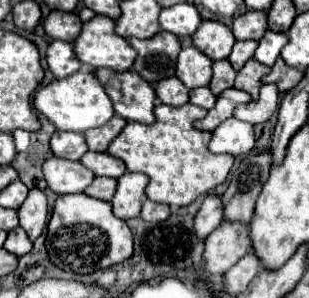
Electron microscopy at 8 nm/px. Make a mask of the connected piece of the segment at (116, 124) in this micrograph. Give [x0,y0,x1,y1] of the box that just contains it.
[85,116,127,152]

